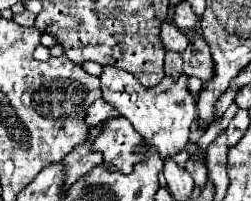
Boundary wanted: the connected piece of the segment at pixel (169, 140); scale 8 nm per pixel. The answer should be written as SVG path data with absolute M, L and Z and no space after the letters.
M103 66L103 72L99 78L101 78L103 100L109 102L115 110L119 110L119 114L125 116L133 124L133 128L149 144L153 144L157 148L161 158L171 156L179 164L187 162L189 154L185 150L185 144L189 140L189 126L197 118L197 102L187 86L189 78L185 74L181 74L177 78L163 76L163 80L153 88L145 88L143 84L139 84L135 80L135 76L131 76L129 72L123 72L121 68L115 68L115 66Z

